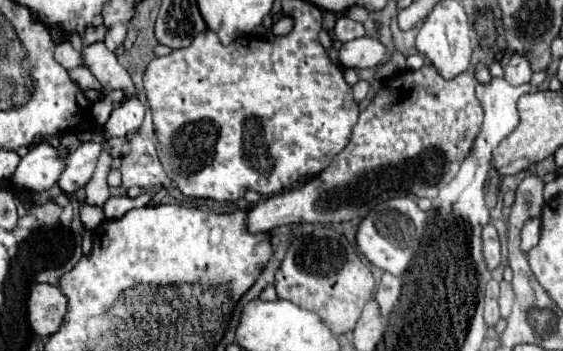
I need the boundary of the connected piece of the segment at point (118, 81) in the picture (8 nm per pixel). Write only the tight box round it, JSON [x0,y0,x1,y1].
[81,41,135,125]

